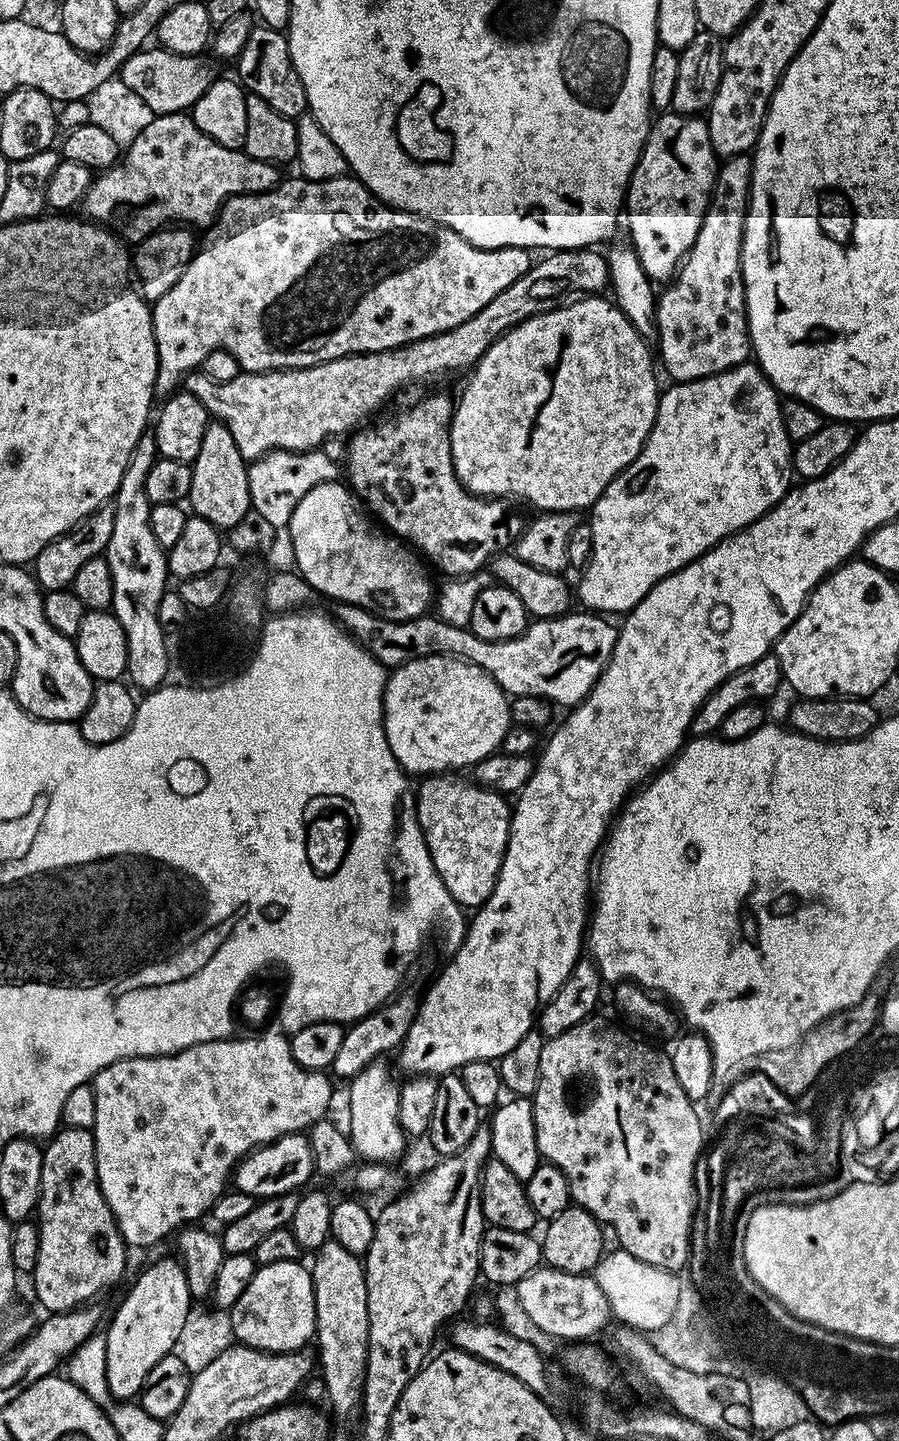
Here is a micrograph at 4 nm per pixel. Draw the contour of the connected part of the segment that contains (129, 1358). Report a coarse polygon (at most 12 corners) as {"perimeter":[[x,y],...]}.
{"perimeter":[[179,1259],[152,1264],[112,1316],[106,1382],[120,1402],[171,1353],[194,1308]]}

